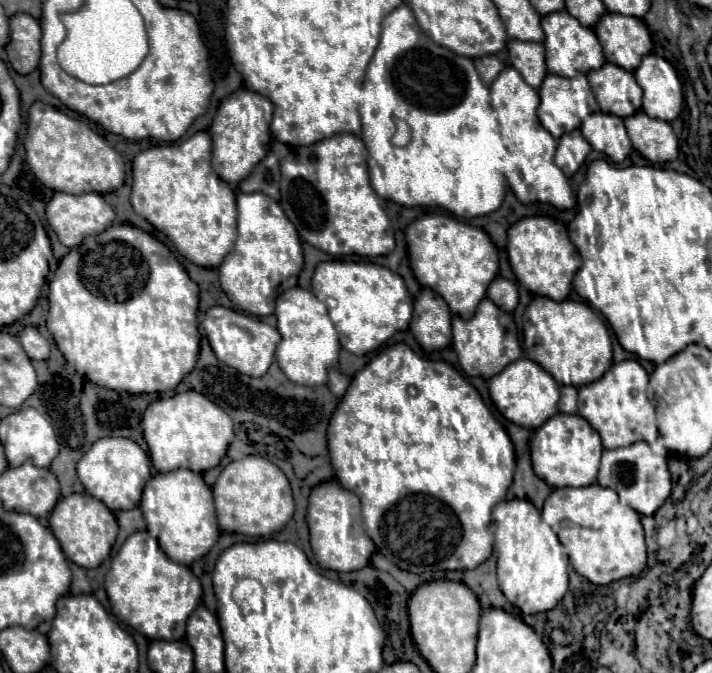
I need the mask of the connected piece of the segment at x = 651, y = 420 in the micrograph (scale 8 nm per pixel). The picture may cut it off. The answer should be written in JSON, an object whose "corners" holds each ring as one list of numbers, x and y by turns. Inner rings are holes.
{"corners":[[636,359,614,363,604,377,578,389,578,415,584,417,602,437,606,449,630,445,632,441,654,443,658,439,654,407,646,397,648,373]]}

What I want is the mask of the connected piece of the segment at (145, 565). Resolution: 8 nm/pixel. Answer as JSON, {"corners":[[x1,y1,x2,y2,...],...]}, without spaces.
{"corners":[[148,531,132,533,124,541,118,555,112,559,104,587,112,613,148,639,184,639,186,621,202,599,202,585,194,573,186,565,168,559,156,537]]}

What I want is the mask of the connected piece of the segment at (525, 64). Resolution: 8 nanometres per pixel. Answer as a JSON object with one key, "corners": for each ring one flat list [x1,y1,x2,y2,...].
{"corners":[[510,41,508,43,508,59,514,69,520,71,524,81,538,89,540,81,546,75,544,65,544,45,542,43,530,43,530,41]]}

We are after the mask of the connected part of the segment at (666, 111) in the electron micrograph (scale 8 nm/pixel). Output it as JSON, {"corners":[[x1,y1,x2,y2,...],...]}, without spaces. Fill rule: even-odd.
{"corners":[[644,55,634,77,644,91,644,113,664,121,678,117,682,109,682,85,674,67,666,59,658,55]]}

